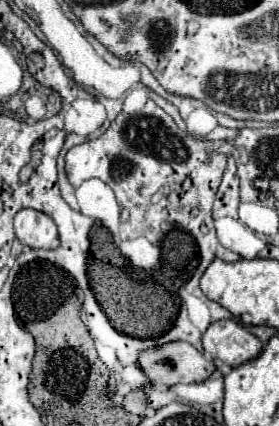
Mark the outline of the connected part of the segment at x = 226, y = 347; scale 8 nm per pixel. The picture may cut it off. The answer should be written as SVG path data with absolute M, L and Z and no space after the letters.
M232 319L210 323L202 335L202 345L212 359L220 359L228 367L242 365L262 351L260 339Z

